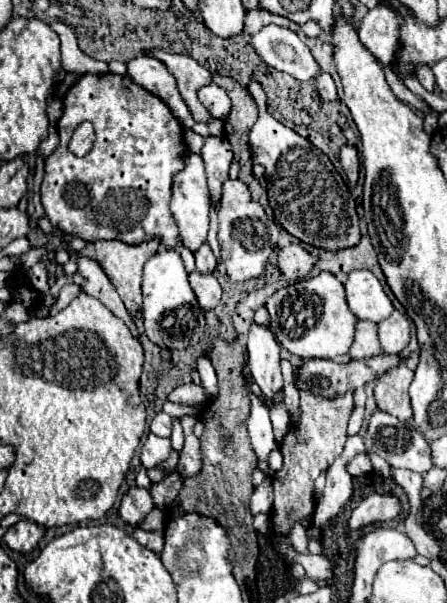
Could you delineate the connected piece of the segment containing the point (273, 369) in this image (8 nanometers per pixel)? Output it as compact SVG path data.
M251 325L247 335L249 369L253 381L259 385L267 407L273 407L275 395L283 391L283 377L279 367L279 343L269 327Z

